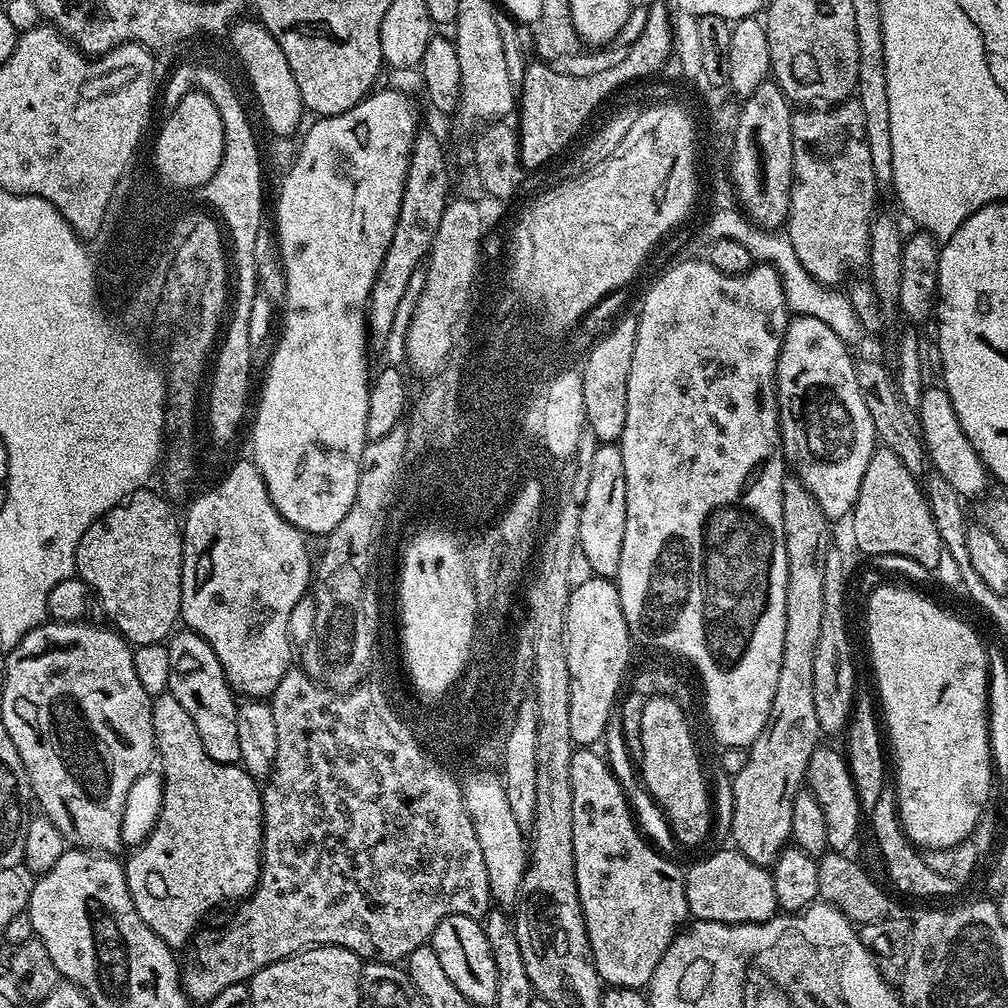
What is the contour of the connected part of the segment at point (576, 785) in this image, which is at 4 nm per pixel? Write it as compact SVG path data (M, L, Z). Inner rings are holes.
M596 750L573 751L570 762L570 790L574 794L574 862L580 905L601 981L614 988L644 990L652 983L652 975L658 962L662 962L662 954L666 954L672 939L689 919L685 873L641 835L625 789L616 780L607 759L599 751L592 751Z

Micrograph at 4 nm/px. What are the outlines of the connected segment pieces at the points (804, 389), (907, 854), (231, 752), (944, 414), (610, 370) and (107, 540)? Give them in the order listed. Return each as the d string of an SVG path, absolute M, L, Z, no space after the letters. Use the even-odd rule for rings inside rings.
M796 316L789 319L788 329L784 332L784 341L776 363L776 406L780 409L780 446L784 450L784 459L796 479L803 482L806 490L810 490L810 494L816 499L818 506L832 522L842 519L843 516L845 519L851 513L858 498L858 490L862 486L862 474L866 474L866 466L870 466L870 458L878 447L874 422L870 422L870 410L866 410L866 398L862 398L862 390L858 390L856 360L848 352L851 352L849 345L845 344L842 338L838 338L838 334L834 334L834 330L830 330L830 326L826 326L826 322L818 322L818 318L809 316Z
M885 786L882 794L878 794L878 802L874 802L874 810L870 813L872 820L872 836L876 839L876 848L884 859L884 868L888 871L888 880L904 896L952 896L956 892L955 875L943 876L926 866L921 849L909 840L900 825L900 807L896 805L895 787Z
M191 630L177 631L167 641L167 646L170 654L168 691L178 698L186 714L190 714L194 727L198 729L198 738L202 738L202 746L206 746L206 754L210 754L210 758L219 764L240 764L242 750L238 746L236 721L238 700L224 676L218 654L214 654L210 645Z
M942 386L925 387L920 407L915 409L914 416L918 421L918 431L924 444L927 463L931 467L932 464L936 467L933 468L935 475L950 482L950 485L962 498L968 498L975 492L986 491L988 484L990 485L988 469L984 467L982 458L974 450L974 446L970 446L970 438L966 438L966 434L954 414L947 390Z
M624 320L617 328L609 327L587 349L588 357L580 372L582 378L582 402L586 402L586 428L593 432L600 444L619 441L626 426L626 382L630 378L630 362L636 345L636 320Z
M141 490L132 493L122 504L115 504L82 534L76 547L75 575L88 585L100 608L113 620L115 631L129 644L159 644L173 635L180 620L182 602L182 562L184 533L181 521L172 513L173 505L163 495Z

